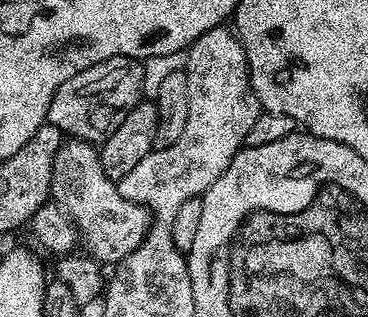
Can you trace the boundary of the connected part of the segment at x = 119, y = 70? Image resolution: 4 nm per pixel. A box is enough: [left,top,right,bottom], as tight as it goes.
[48,57,142,143]

